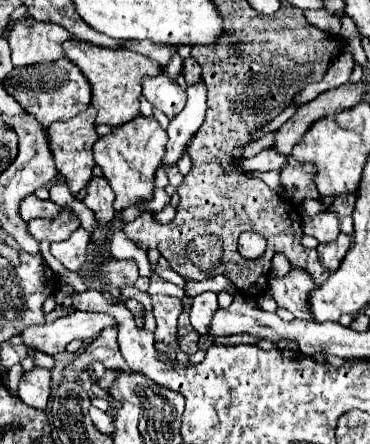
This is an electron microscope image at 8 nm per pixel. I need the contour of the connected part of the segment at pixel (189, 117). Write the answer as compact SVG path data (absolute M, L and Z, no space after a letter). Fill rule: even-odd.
M198 82L194 86L188 86L188 102L184 110L178 116L174 116L168 124L166 132L170 140L166 144L168 148L162 158L162 164L154 174L154 188L164 188L166 184L169 184L166 170L180 160L188 142L192 140L196 130L202 126L204 116L206 116L206 86Z

